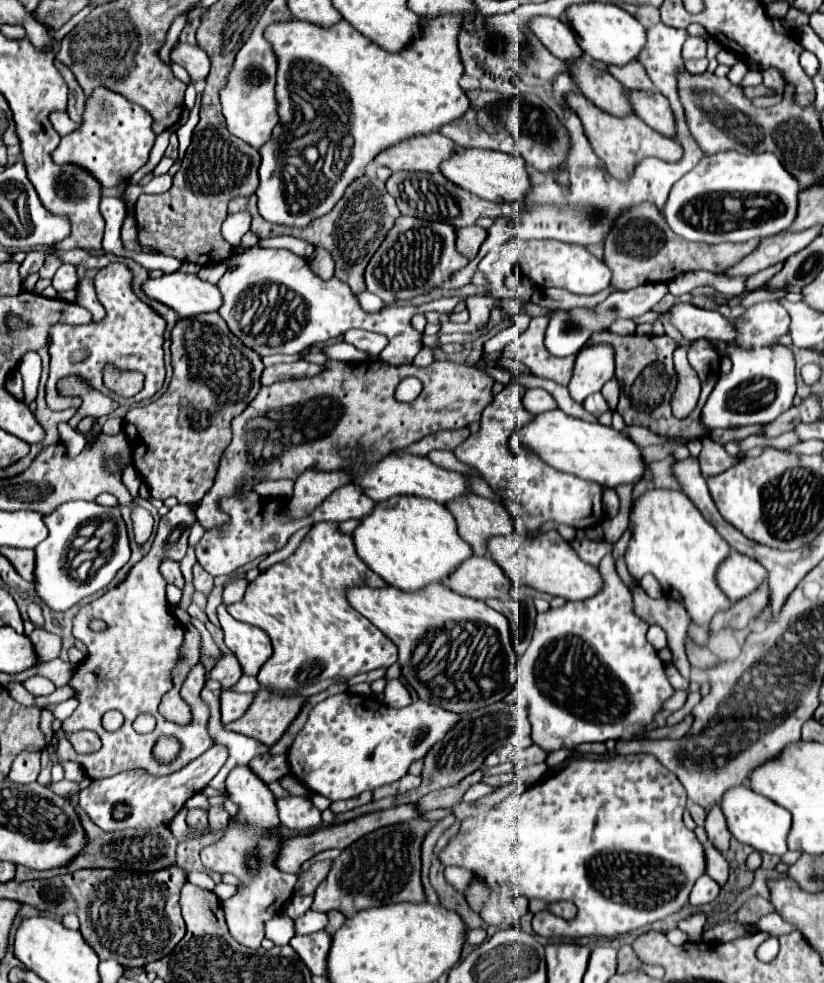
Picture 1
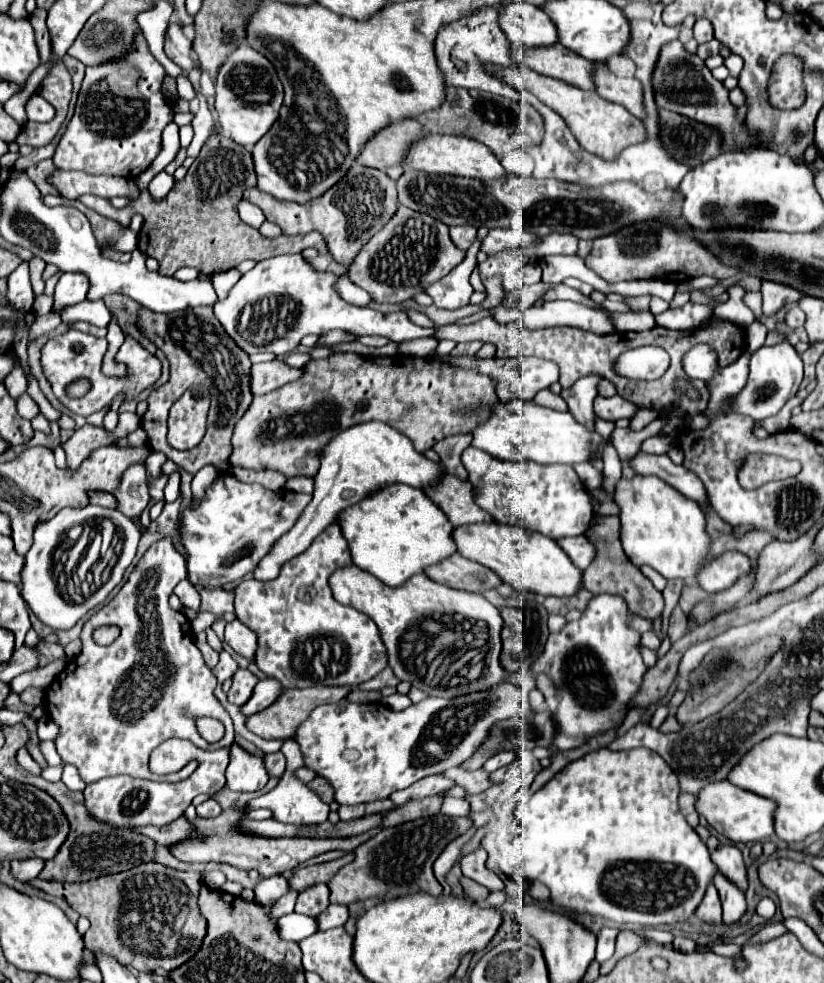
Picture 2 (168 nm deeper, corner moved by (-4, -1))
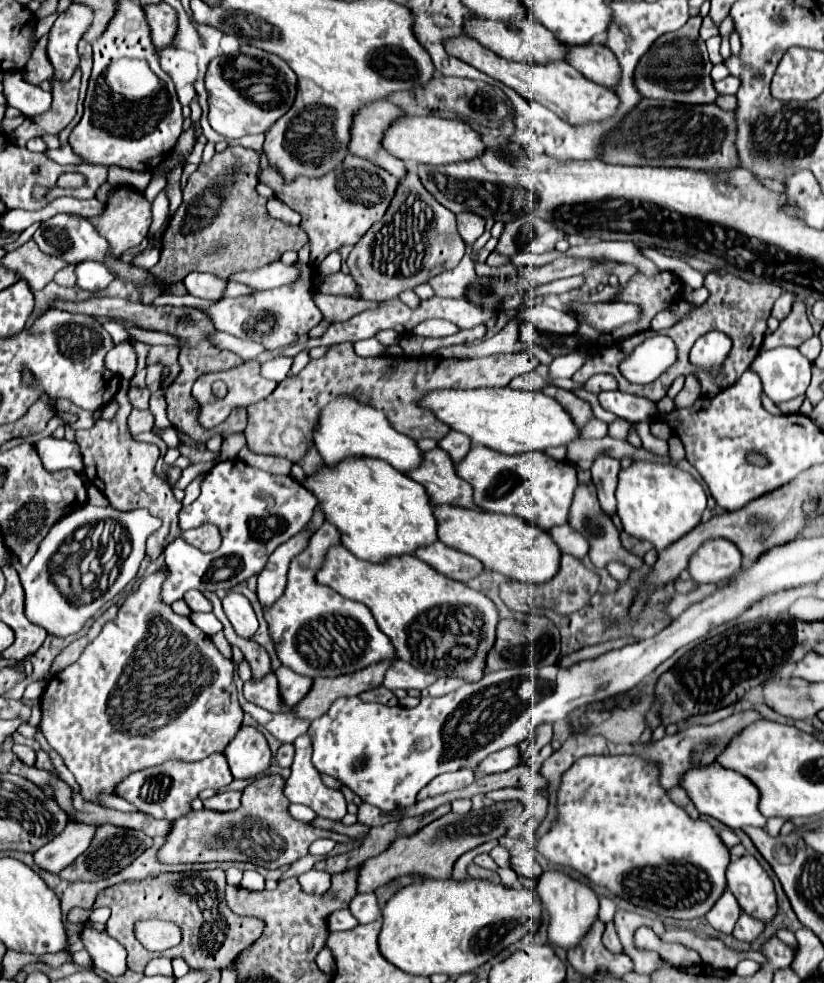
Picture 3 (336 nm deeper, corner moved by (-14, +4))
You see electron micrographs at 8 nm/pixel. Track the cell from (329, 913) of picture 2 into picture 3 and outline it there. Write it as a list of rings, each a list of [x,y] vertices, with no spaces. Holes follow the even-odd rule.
[[[357,894],[349,902],[349,910],[357,918],[359,924],[367,924],[367,922],[373,922],[373,920],[381,918],[381,908],[377,904],[375,894]]]

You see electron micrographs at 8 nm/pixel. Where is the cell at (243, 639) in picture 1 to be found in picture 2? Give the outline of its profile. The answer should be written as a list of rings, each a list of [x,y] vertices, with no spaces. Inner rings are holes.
[[[239,619],[225,625],[225,643],[247,659],[255,657],[257,635],[249,627],[245,627]]]

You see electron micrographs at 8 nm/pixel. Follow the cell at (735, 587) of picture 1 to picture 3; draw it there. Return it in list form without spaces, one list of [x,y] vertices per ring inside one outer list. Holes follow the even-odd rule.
[[[715,540],[703,546],[689,562],[691,578],[701,584],[723,584],[735,572],[741,570],[743,554],[729,540]]]

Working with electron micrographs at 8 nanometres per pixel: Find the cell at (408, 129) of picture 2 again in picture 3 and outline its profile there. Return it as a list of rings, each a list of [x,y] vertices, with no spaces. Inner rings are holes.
[[[375,102],[375,106],[365,106],[355,116],[355,126],[351,130],[351,154],[361,158],[373,158],[383,148],[383,136],[389,126],[393,126],[405,112],[393,102]]]

